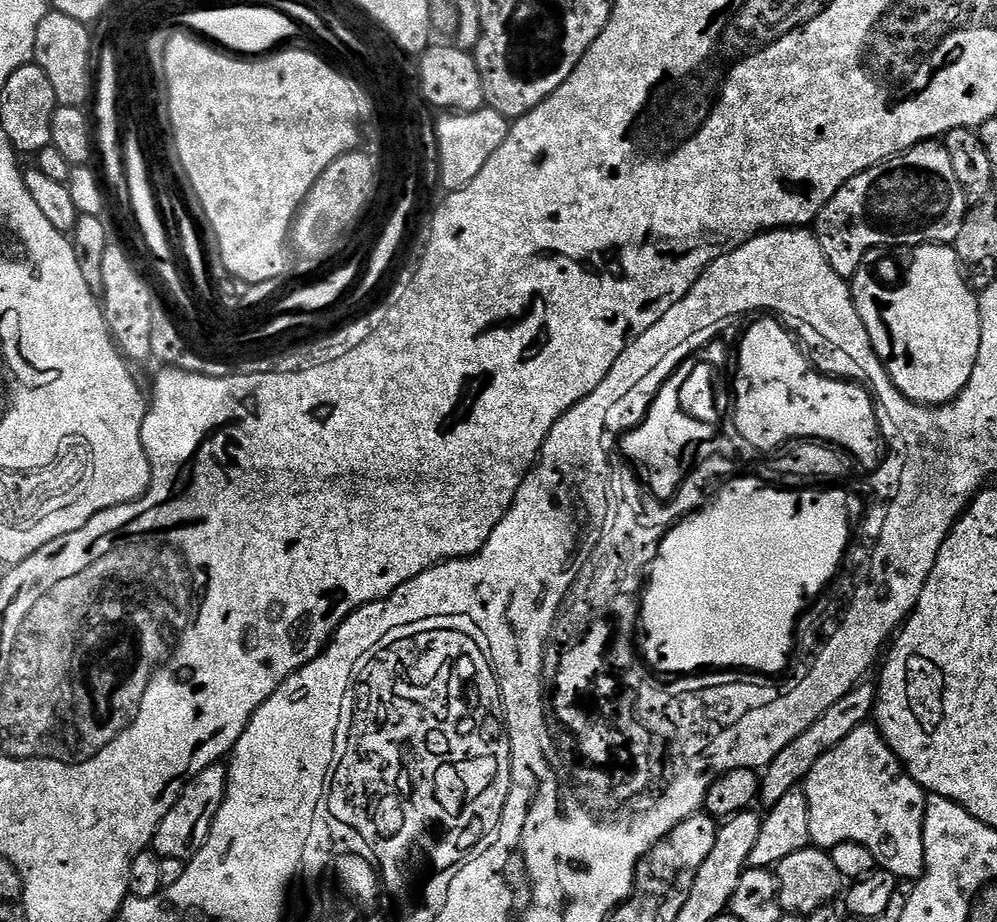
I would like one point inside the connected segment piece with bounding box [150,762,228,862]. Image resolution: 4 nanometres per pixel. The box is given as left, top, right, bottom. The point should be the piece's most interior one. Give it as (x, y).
(183, 832)

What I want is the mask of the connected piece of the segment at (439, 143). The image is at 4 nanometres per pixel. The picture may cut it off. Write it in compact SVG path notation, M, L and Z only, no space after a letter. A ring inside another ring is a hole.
M487 106L473 112L452 112L435 121L436 148L439 152L439 183L444 183L445 193L457 192L474 178L478 178L478 170L490 162L494 150L506 142L510 127L509 117L498 114L498 110Z

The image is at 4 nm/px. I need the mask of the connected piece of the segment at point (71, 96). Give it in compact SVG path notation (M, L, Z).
M49 10L42 22L38 22L38 35L34 38L34 62L54 85L57 105L65 108L84 108L87 100L91 101L94 96L94 52L92 56L92 36L88 31L89 25L70 18L70 14L55 10Z

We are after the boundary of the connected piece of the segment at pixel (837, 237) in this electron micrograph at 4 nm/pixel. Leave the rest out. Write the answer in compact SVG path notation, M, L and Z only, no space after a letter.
M925 142L916 144L906 152L901 152L890 159L884 160L878 166L867 168L864 172L859 172L854 178L850 178L850 182L843 184L834 194L834 198L830 198L830 202L826 202L826 206L817 214L814 221L814 231L818 242L822 246L822 254L826 254L826 258L830 262L830 266L837 272L840 277L846 281L851 281L853 274L858 270L858 266L863 264L866 257L871 253L873 248L882 248L891 250L895 244L946 244L955 245L958 238L958 230L962 230L962 222L968 215L970 205L966 197L962 194L962 186L958 186L958 177L954 175L954 169L950 163L950 154L946 154L943 143Z

